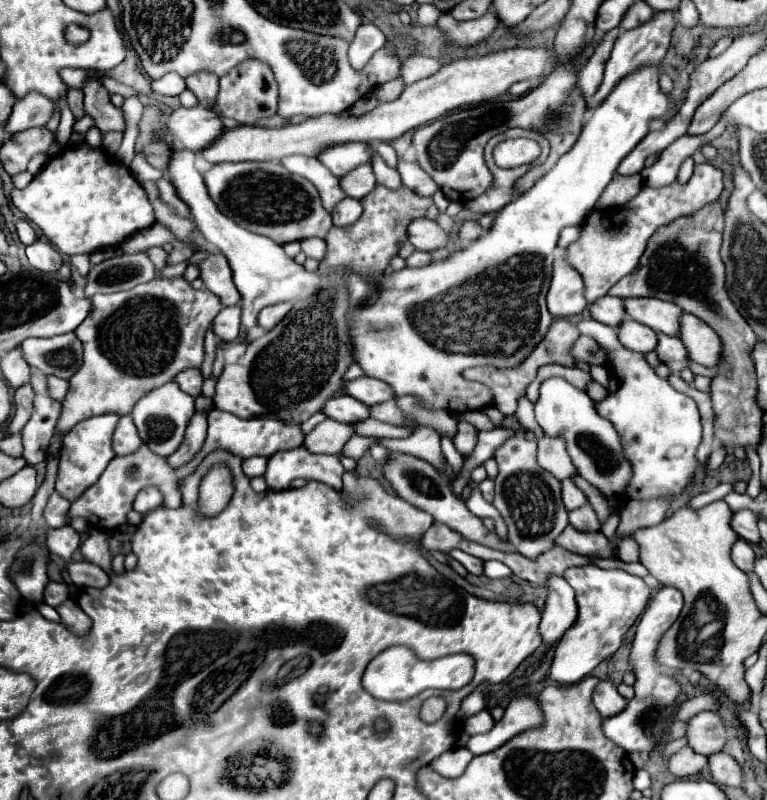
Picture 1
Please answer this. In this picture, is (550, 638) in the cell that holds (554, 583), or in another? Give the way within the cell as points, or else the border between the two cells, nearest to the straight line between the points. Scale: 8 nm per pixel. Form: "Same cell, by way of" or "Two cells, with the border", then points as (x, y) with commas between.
Same cell, by way of (566, 598), (561, 622)

